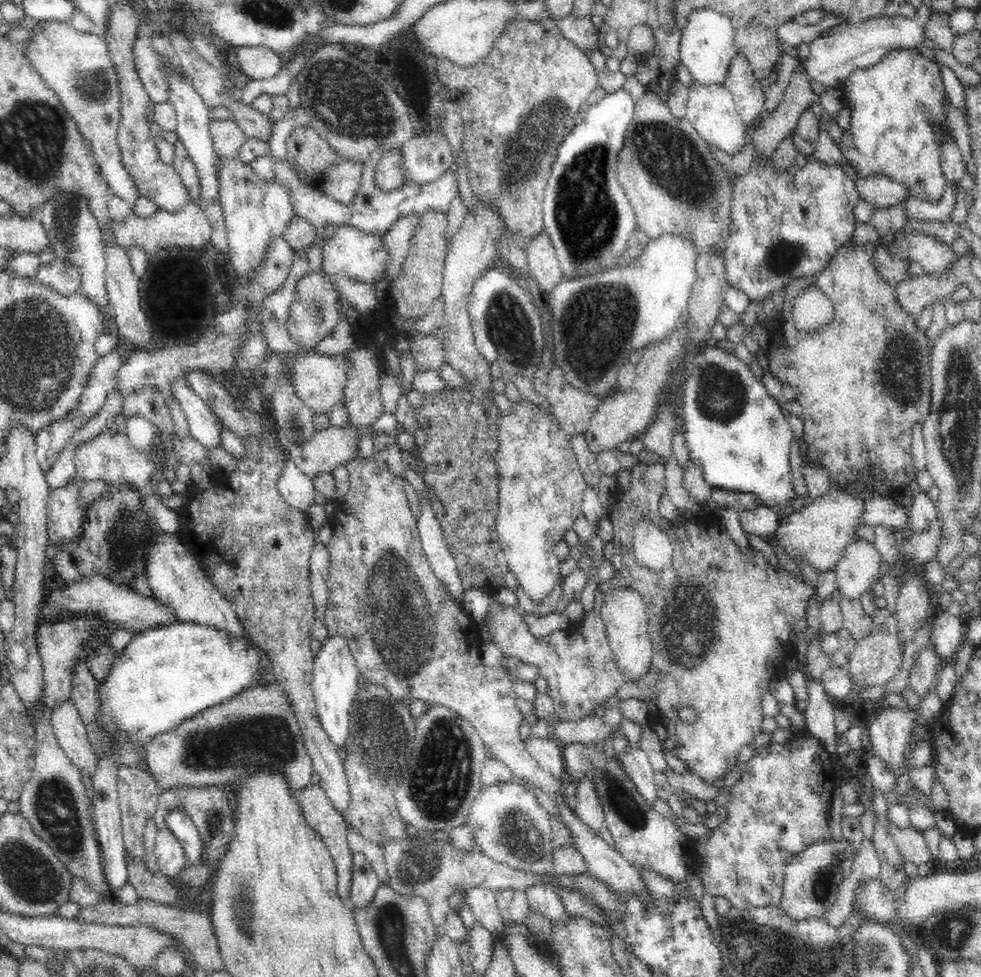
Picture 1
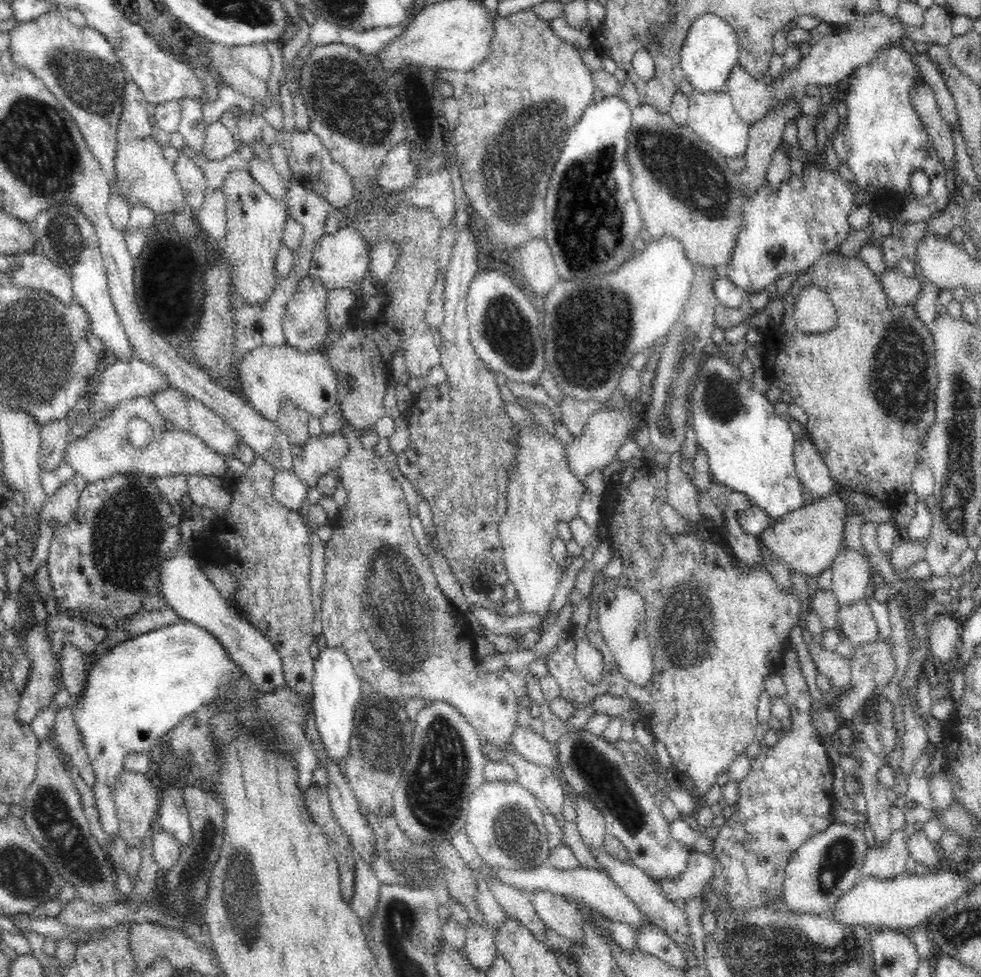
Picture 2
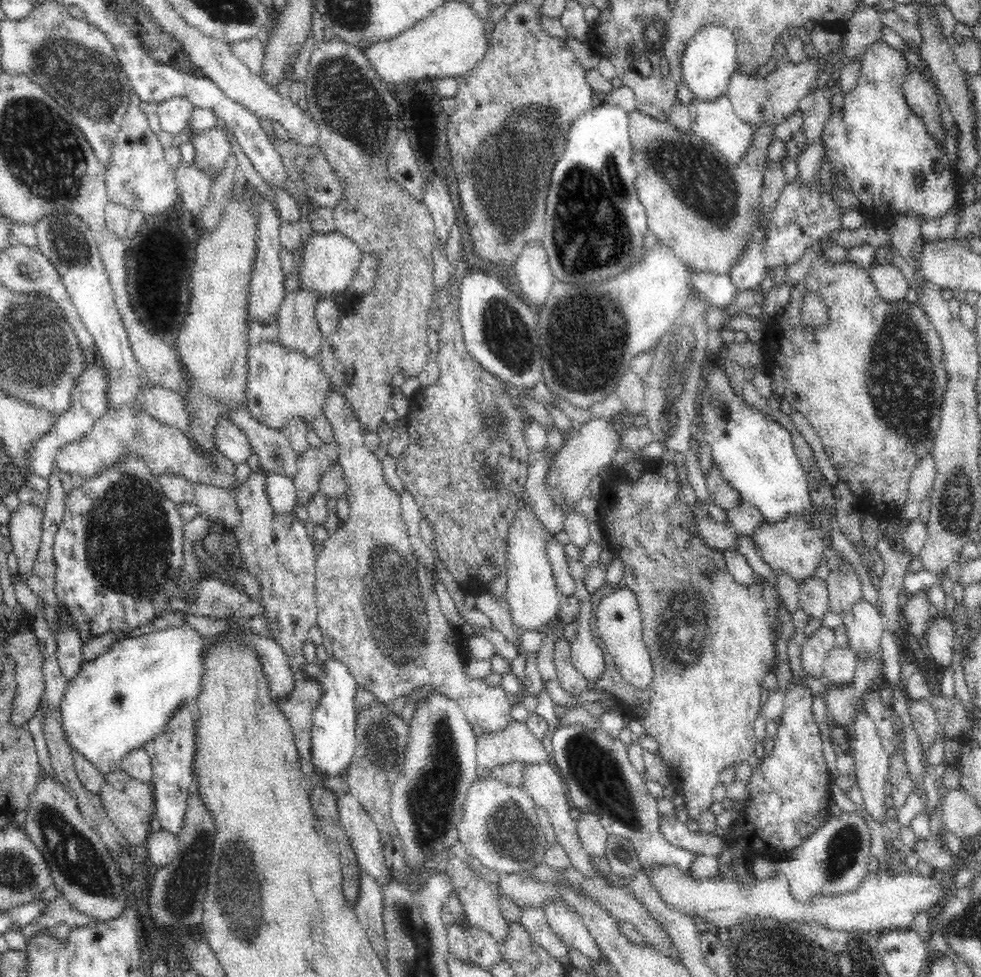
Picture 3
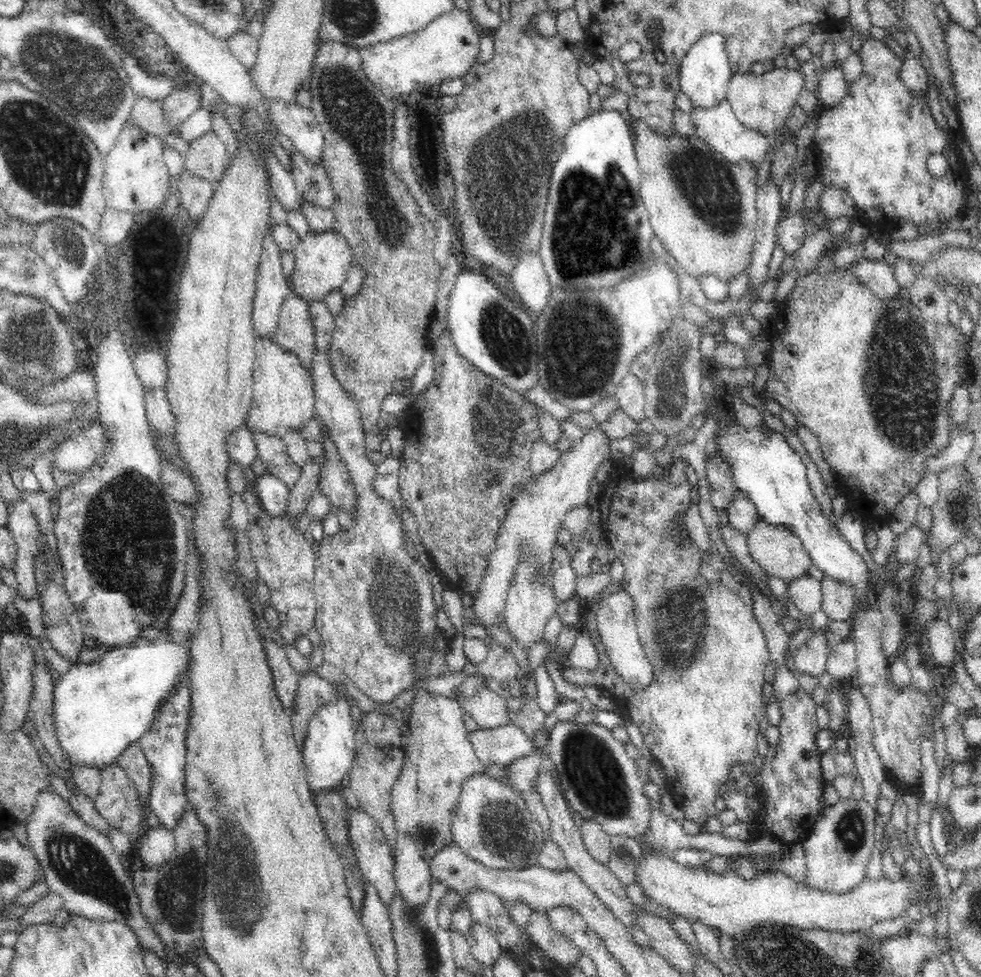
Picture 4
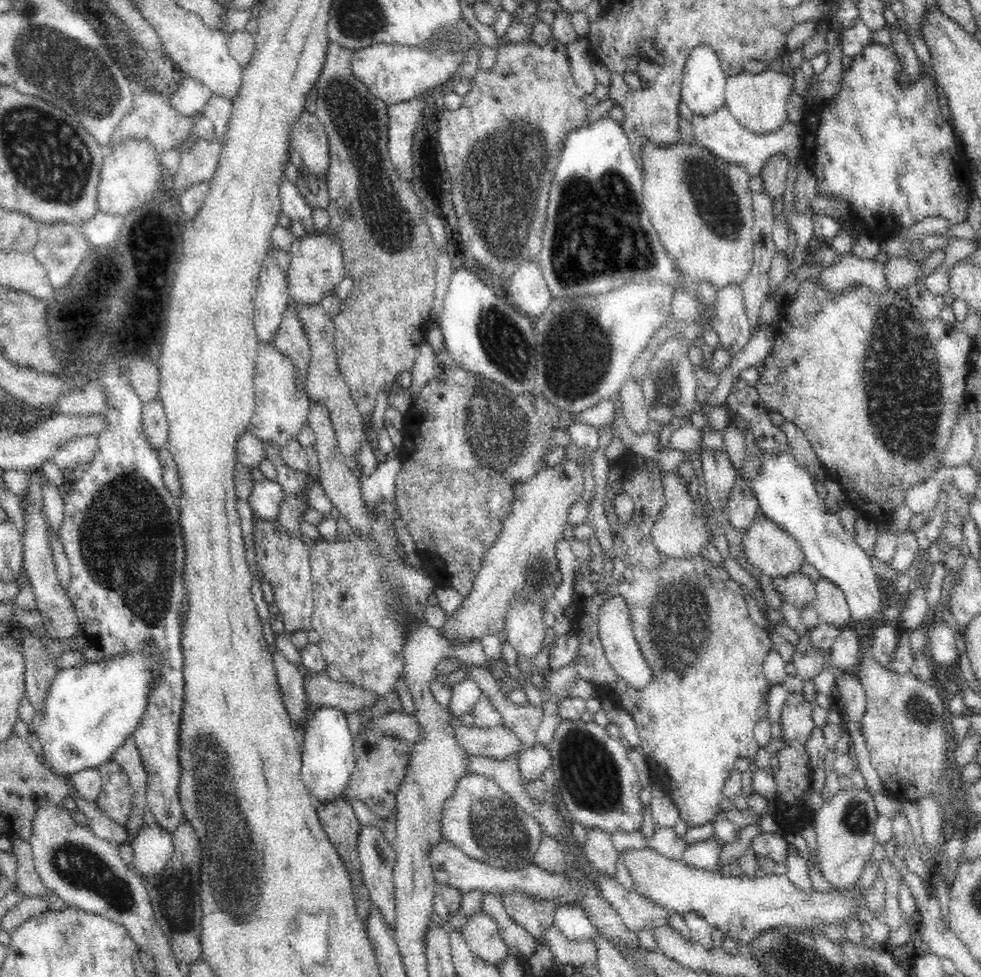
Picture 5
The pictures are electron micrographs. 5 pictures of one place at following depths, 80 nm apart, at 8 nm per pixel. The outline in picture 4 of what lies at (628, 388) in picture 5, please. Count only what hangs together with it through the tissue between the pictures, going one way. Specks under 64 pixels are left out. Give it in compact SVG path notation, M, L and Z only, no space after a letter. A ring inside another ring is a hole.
M632 373L616 388L615 397L619 400L622 411L635 422L646 419L645 390L644 383Z

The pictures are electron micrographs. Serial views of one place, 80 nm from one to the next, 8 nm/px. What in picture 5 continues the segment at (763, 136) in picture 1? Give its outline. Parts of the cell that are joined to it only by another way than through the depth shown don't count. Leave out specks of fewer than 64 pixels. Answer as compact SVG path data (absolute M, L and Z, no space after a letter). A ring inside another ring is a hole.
M646 139L641 146L641 162L645 207L661 244L674 258L677 267L692 278L710 281L720 288L741 283L747 277L755 255L753 194L749 173L742 166L718 158L700 143L682 143L680 140L659 145Z

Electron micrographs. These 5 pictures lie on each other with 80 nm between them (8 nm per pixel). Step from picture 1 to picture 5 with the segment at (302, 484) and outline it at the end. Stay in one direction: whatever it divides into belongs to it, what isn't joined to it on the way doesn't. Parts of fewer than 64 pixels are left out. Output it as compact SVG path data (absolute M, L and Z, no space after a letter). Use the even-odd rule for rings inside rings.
M264 477L254 483L248 500L254 514L263 520L274 520L279 516L284 498L282 485Z

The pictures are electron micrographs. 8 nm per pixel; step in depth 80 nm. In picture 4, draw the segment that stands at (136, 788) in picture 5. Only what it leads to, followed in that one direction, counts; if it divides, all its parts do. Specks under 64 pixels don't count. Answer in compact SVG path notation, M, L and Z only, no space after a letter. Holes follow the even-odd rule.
M133 745L130 747L127 752L123 754L123 758L118 764L123 767L127 775L134 781L134 784L136 784L136 787L138 787L140 797L142 797L142 799L148 798L151 790L152 769L146 758L146 753L142 751L140 746Z

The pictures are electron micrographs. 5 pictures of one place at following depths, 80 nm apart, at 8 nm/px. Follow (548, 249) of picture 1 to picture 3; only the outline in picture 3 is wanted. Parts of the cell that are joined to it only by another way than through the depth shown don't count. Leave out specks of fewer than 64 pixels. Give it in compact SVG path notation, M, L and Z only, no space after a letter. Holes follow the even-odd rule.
M542 241L528 243L514 260L514 273L518 279L523 296L539 309L545 303L548 291L556 275L548 261L548 253Z

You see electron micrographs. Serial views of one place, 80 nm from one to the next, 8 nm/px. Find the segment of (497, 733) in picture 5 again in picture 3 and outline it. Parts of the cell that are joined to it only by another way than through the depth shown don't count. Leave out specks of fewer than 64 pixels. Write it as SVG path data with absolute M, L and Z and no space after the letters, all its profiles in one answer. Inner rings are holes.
M514 721L500 734L480 734L478 737L478 759L481 765L493 767L512 762L523 764L552 763L544 741L536 738L526 723Z

